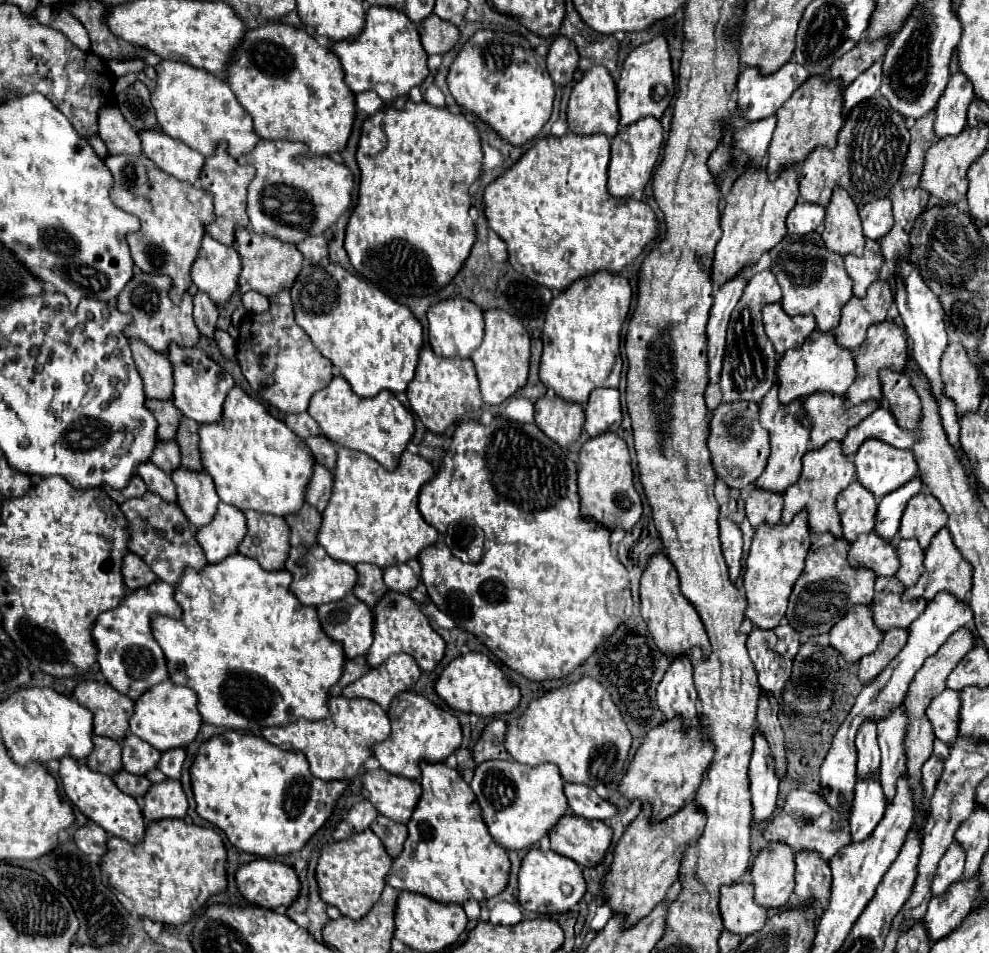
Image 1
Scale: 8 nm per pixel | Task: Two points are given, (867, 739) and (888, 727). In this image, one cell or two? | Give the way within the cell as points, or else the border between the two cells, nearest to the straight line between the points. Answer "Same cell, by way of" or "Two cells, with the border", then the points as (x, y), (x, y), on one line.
Two cells, with the border (877, 721), (878, 743), (881, 751), (881, 763), (878, 773)

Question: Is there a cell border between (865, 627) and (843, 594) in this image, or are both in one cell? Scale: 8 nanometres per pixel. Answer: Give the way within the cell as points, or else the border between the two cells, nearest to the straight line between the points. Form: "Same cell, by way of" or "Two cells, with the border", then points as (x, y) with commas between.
Two cells, with the border (829, 633), (831, 628), (840, 619), (843, 619), (843, 616), (853, 606), (871, 605)

